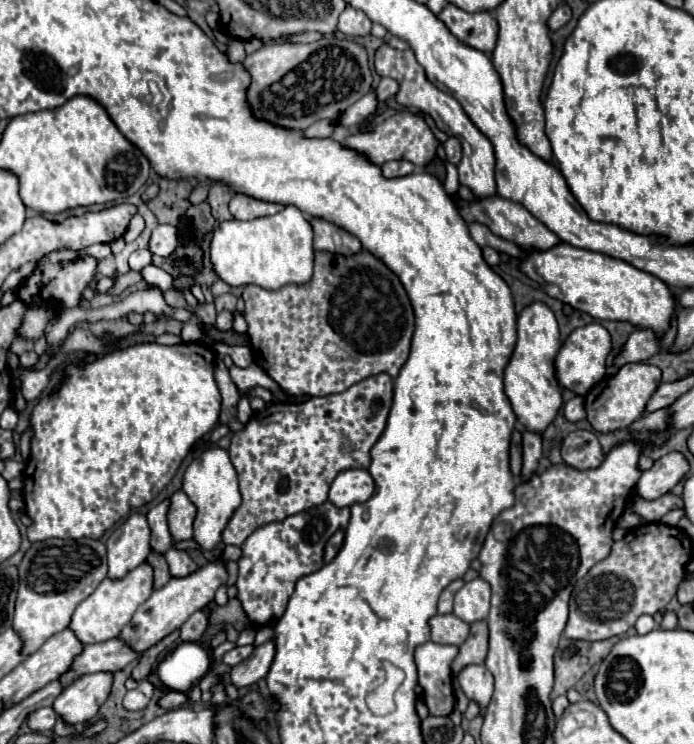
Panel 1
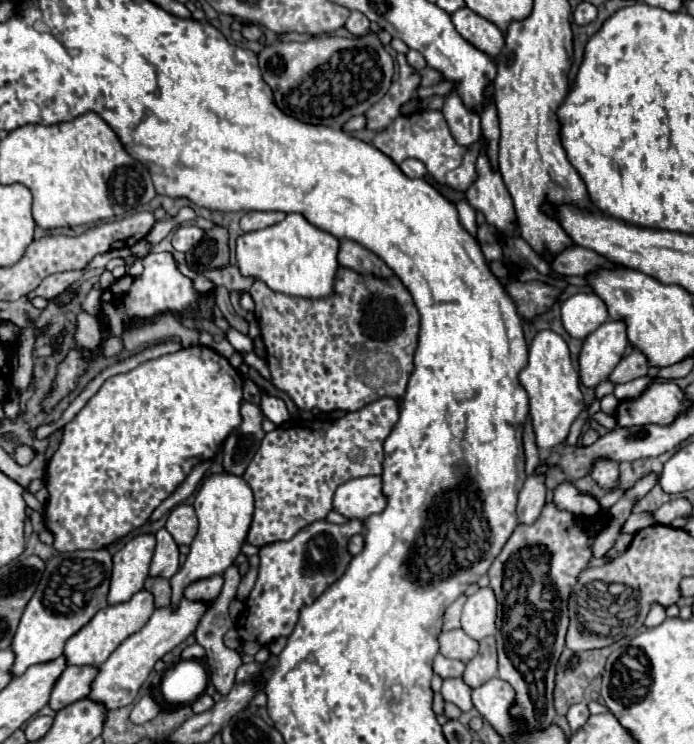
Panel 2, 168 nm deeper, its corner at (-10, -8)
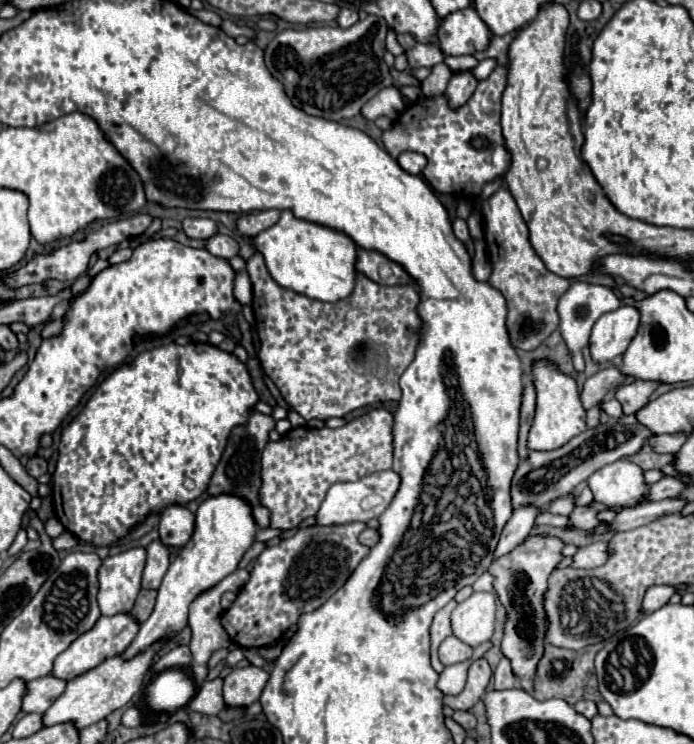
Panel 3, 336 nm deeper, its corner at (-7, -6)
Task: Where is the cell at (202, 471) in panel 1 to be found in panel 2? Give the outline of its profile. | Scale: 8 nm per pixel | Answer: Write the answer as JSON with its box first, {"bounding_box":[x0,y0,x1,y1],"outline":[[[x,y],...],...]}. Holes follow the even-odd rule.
{"bounding_box":[170,475,254,609],"outline":[[[210,475],[204,479],[202,489],[196,495],[194,509],[198,515],[198,533],[194,537],[194,543],[190,545],[190,553],[184,561],[184,565],[178,569],[176,575],[170,577],[170,587],[172,587],[172,609],[178,607],[178,603],[184,597],[184,589],[198,579],[214,577],[214,575],[224,575],[224,571],[236,561],[236,557],[242,551],[242,545],[246,541],[250,523],[252,523],[252,513],[254,513],[254,497],[252,489],[242,477],[236,475]]]}

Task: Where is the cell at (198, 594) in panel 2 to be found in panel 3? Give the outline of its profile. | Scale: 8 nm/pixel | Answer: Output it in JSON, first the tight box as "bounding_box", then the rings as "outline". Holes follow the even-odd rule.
{"bounding_box":[189,569,249,685],"outline":[[[237,569],[233,571],[231,575],[227,575],[223,581],[219,581],[217,585],[213,585],[211,589],[203,591],[201,595],[197,595],[197,599],[191,603],[189,607],[189,627],[193,631],[193,637],[191,637],[191,653],[193,653],[193,663],[191,663],[191,671],[193,671],[193,679],[197,681],[197,685],[203,683],[205,675],[207,675],[207,659],[211,657],[213,651],[217,649],[223,649],[223,647],[229,647],[231,645],[231,639],[227,635],[227,631],[223,629],[221,625],[221,607],[219,607],[219,599],[225,591],[233,591],[237,593],[249,579],[249,571],[247,569]]]}

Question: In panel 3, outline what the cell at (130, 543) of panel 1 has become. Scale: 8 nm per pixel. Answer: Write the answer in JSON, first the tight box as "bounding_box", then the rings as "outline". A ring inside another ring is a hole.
{"bounding_box":[99,547,147,615],"outline":[[[133,547],[117,555],[109,555],[99,569],[99,609],[103,615],[131,611],[141,589],[141,575],[147,551]]]}

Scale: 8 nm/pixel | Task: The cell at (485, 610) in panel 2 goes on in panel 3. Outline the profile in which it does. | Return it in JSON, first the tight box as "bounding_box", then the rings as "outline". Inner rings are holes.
{"bounding_box":[451,593,497,647],"outline":[[[473,593],[451,615],[453,635],[471,647],[489,641],[495,629],[495,611],[497,603],[493,593]]]}

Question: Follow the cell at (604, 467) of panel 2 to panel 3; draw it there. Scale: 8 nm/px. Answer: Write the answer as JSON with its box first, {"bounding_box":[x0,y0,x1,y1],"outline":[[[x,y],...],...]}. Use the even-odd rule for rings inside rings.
{"bounding_box":[589,459,647,507],"outline":[[[629,459],[619,461],[619,469],[599,469],[589,479],[595,501],[605,505],[635,507],[647,493],[643,471]]]}

